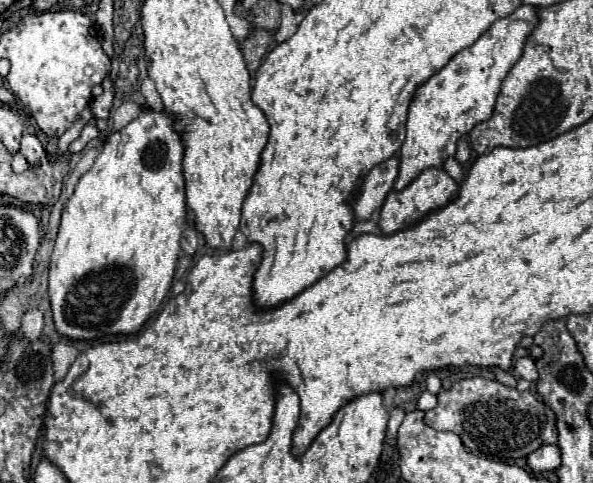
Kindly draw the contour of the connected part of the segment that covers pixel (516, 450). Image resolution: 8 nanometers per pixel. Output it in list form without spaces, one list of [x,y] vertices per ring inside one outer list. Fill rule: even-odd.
[[[483,376],[457,380],[449,390],[437,394],[437,406],[425,412],[423,422],[435,430],[455,432],[473,454],[493,460],[509,458],[509,450],[511,458],[525,458],[539,446],[557,442],[555,420],[547,420],[547,408],[539,398],[529,390],[519,392]]]

